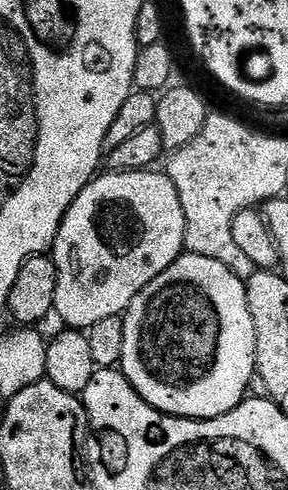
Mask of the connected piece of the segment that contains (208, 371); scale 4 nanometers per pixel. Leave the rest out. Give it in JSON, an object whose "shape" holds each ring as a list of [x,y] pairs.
{"shape":[[[182,253],[180,259],[171,263],[159,279],[147,283],[123,314],[123,355],[121,356],[120,372],[125,374],[126,379],[135,387],[135,391],[144,401],[152,407],[158,409],[160,413],[168,413],[170,417],[188,417],[198,421],[210,421],[219,415],[227,415],[235,407],[239,407],[241,402],[246,400],[249,393],[249,385],[255,380],[257,372],[257,340],[255,339],[255,319],[251,319],[251,307],[247,303],[246,282],[240,281],[235,274],[223,263],[215,263],[215,259],[207,259],[203,255],[194,253]]]}

